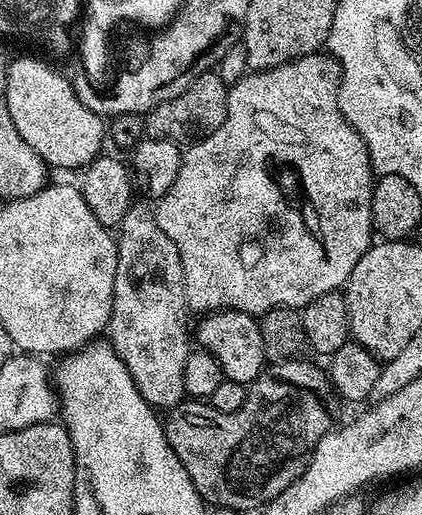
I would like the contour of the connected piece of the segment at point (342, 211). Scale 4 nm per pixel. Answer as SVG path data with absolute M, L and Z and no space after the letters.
M327 53L306 55L268 71L251 71L244 79L230 84L225 121L221 121L216 131L211 131L202 139L192 142L183 151L181 169L177 169L177 181L173 181L173 185L169 185L169 193L162 195L154 204L153 214L165 237L169 237L169 241L177 245L177 253L181 253L183 288L187 306L192 312L240 311L246 315L262 317L274 307L302 309L325 293L339 291L353 273L357 261L361 261L363 254L373 245L371 158L365 141L357 133L357 129L353 129L343 118L339 108L340 78L339 60Z

